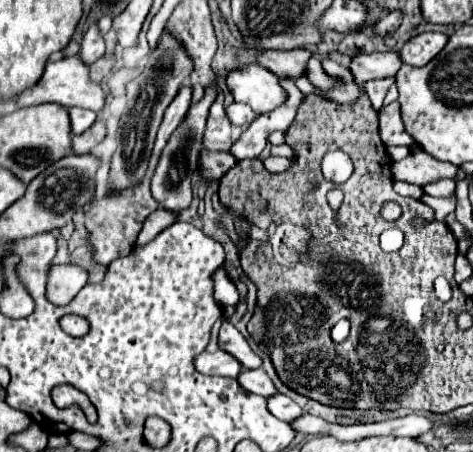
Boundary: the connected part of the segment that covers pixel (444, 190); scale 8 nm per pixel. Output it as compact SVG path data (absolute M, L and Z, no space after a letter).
M441 179L423 188L424 192L435 197L449 197L454 193L455 182L452 179Z

